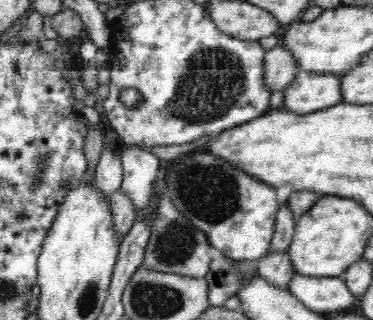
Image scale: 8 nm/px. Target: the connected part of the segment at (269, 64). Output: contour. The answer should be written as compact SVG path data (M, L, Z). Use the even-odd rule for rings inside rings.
M280 43L266 51L263 64L263 81L274 94L281 93L290 85L299 69L295 54Z

